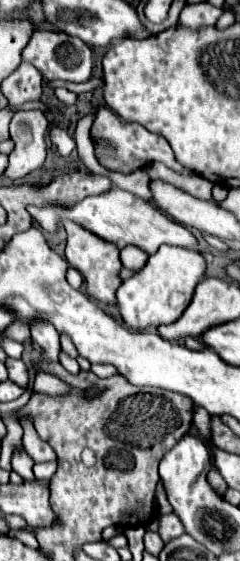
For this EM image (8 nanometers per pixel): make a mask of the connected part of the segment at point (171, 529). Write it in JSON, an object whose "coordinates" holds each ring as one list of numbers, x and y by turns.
{"coordinates":[[162,514,158,516,158,534,164,542,170,542,172,538,178,538,184,534,182,522,174,514]]}

